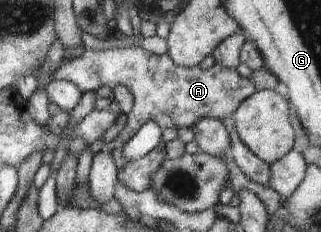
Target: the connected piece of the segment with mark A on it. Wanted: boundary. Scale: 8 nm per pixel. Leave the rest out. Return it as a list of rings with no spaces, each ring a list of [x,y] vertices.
[[[141,46],[105,51],[77,48],[75,53],[65,54],[56,72],[52,73],[53,80],[67,80],[83,94],[86,91],[96,92],[103,85],[109,89],[123,85],[133,94],[133,107],[128,113],[127,122],[106,148],[116,165],[118,181],[136,192],[144,192],[151,187],[154,175],[167,158],[159,157],[165,147],[165,143],[159,143],[157,149],[151,150],[139,161],[127,163],[123,159],[123,145],[139,131],[140,127],[147,122],[153,122],[163,130],[166,127],[192,128],[201,118],[215,118],[228,122],[229,115],[256,90],[252,79],[242,77],[235,68],[221,67],[217,63],[209,69],[201,68],[200,65],[186,68],[176,64],[167,54],[153,54]]]

